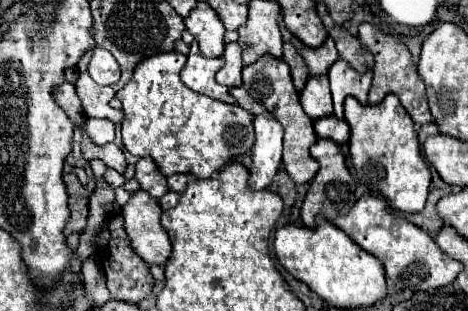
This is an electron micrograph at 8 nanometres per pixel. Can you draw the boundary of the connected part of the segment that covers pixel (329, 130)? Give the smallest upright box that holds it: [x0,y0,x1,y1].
[313,115,349,145]

